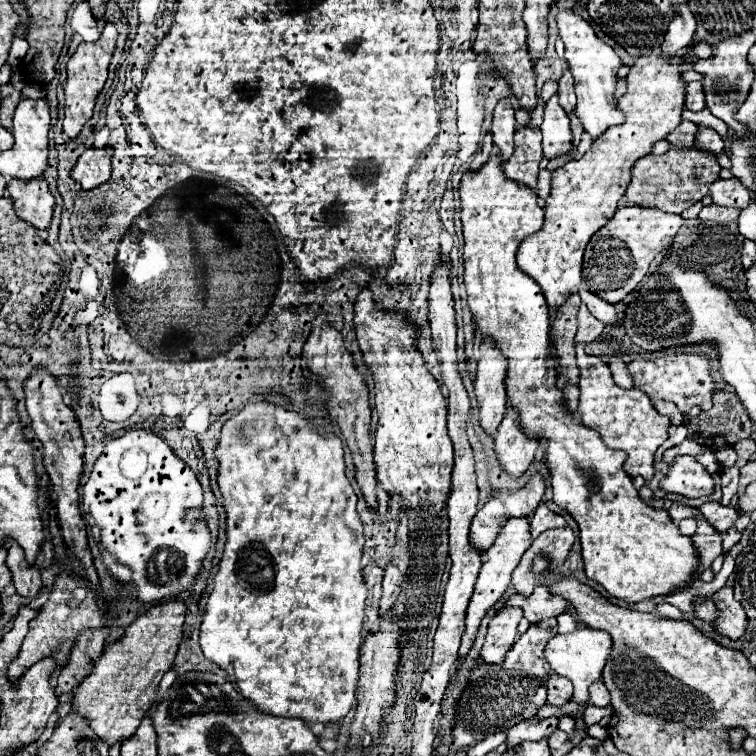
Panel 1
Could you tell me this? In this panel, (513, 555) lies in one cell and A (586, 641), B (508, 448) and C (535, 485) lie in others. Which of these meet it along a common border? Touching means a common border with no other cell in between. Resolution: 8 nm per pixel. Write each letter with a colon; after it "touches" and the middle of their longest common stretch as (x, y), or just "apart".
A: apart
B: apart
C: touches (503, 524)

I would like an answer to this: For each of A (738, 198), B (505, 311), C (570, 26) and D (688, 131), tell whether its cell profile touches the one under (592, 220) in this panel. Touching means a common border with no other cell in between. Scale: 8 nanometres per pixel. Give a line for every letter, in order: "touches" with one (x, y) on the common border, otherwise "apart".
A: apart
B: touches (529, 275)
C: touches (615, 124)
D: touches (674, 129)

